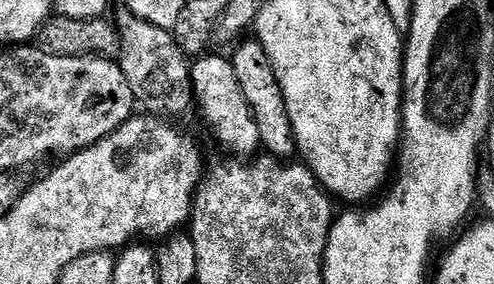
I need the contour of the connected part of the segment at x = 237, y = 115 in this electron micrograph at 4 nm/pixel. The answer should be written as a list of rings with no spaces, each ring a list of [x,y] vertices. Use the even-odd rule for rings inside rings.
[[[201,57],[192,64],[191,67],[191,95],[195,100],[195,107],[201,110],[201,115],[205,118],[207,126],[213,130],[213,135],[229,151],[234,151],[234,156],[249,157],[254,154],[253,150],[258,150],[257,127],[253,124],[253,114],[249,111],[247,101],[239,89],[239,81],[233,72],[232,62],[225,59],[209,59],[210,57]]]

